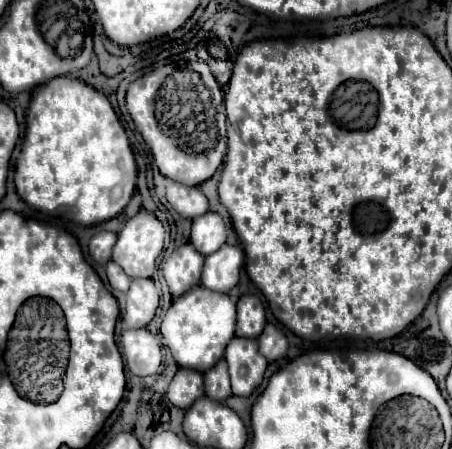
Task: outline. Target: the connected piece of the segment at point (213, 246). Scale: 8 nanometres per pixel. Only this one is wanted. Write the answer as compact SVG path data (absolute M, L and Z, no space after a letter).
M204 213L192 221L192 237L190 243L202 253L210 255L218 251L226 243L226 227L218 213Z

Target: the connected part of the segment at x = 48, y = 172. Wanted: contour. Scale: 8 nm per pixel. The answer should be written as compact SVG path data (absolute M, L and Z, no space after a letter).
M56 77L36 87L26 115L26 137L14 171L16 191L30 207L46 211L76 207L78 223L96 225L116 217L128 205L136 189L136 180L135 155L126 131L110 101L100 91L70 77Z

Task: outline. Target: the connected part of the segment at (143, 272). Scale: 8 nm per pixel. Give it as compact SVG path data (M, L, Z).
M140 209L126 221L118 233L118 243L112 251L112 261L118 263L128 277L152 277L156 259L162 253L164 227L154 213Z

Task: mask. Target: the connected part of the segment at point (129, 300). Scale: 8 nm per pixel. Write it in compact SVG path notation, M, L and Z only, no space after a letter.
M134 279L128 291L118 291L110 283L109 287L115 298L126 298L126 313L122 315L122 321L130 329L146 327L150 323L160 299L152 279Z

